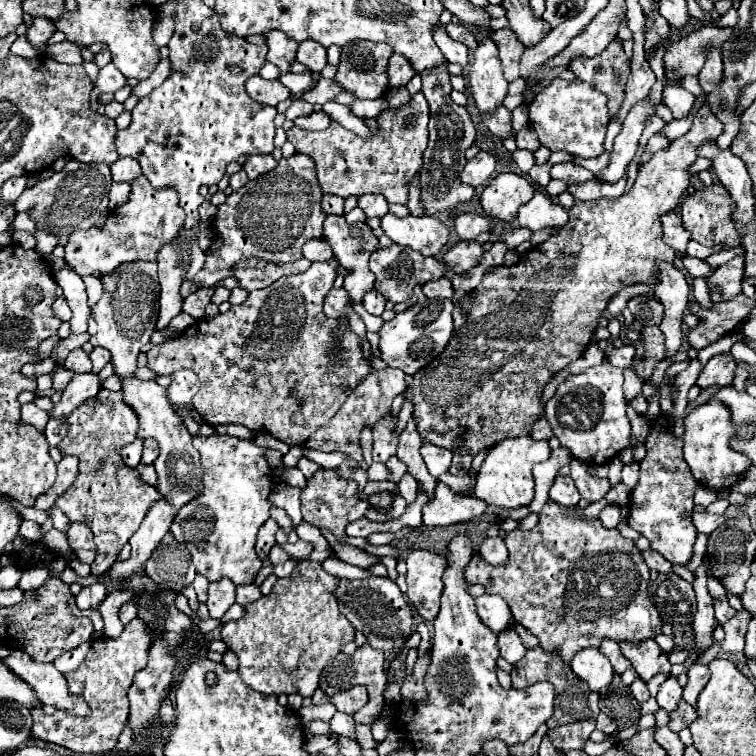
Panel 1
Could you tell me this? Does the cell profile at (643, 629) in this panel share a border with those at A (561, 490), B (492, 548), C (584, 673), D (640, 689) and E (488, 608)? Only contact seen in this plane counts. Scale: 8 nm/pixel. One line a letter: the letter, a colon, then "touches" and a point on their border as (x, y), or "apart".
A: touches (560, 503)
B: touches (497, 564)
C: touches (582, 649)
D: apart
E: touches (505, 601)

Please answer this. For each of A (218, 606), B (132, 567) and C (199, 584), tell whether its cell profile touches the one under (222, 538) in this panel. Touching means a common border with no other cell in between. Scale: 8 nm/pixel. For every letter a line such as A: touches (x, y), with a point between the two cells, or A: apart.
A: touches (227, 577)
B: touches (172, 521)
C: touches (204, 576)

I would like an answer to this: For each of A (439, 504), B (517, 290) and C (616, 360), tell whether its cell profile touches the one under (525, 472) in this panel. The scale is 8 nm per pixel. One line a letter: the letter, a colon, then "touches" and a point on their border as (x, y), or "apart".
A: touches (481, 499)
B: touches (507, 437)
C: apart

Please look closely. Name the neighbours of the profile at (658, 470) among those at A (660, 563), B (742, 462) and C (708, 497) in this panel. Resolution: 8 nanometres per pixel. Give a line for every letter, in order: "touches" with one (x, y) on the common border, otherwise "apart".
A: touches (661, 555)
B: touches (687, 463)
C: touches (694, 495)

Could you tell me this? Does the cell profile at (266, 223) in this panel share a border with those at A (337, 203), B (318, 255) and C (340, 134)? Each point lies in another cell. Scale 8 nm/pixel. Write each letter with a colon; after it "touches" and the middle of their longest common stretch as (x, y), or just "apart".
A: touches (321, 206)
B: touches (306, 241)
C: touches (315, 169)

